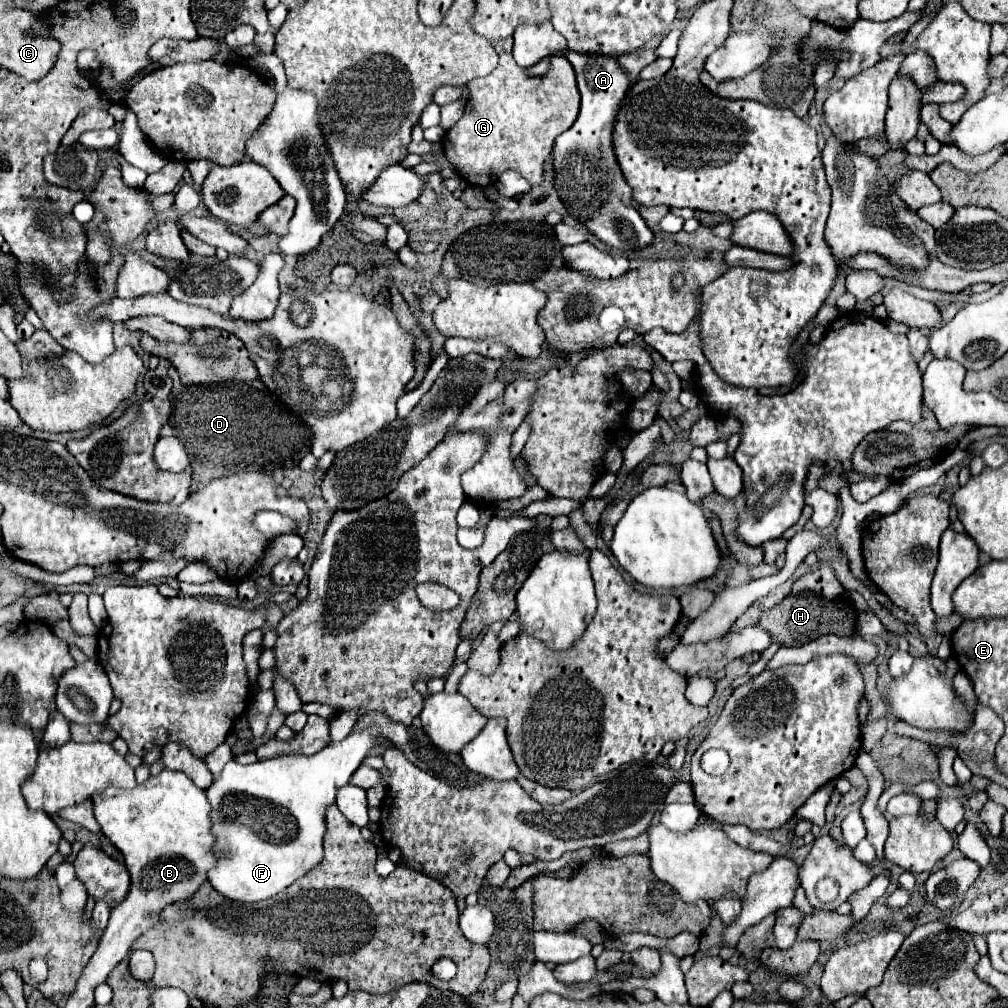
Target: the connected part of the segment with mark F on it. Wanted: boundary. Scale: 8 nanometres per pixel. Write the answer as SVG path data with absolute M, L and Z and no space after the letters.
M371 724L365 730L353 730L347 738L325 746L313 756L287 754L269 760L259 760L255 764L239 764L235 760L227 762L219 776L213 778L213 784L207 788L207 798L211 804L211 822L213 822L213 852L217 864L207 872L211 886L229 900L237 902L261 902L277 896L307 870L317 866L323 858L323 834L325 834L325 808L335 802L335 792L339 786L345 786L351 774L361 766L361 762L379 746L381 734L379 726Z

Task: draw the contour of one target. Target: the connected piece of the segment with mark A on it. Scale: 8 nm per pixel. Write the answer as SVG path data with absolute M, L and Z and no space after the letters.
M567 50L565 58L571 62L577 74L581 112L575 124L555 140L555 190L567 212L583 222L601 242L617 248L643 248L653 242L653 232L631 204L631 188L619 168L613 150L615 118L629 92L629 86L633 86L635 80L629 78L629 74L613 56Z

